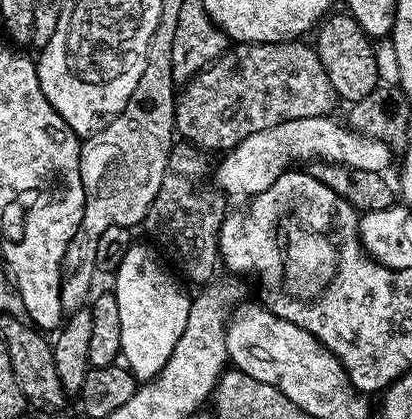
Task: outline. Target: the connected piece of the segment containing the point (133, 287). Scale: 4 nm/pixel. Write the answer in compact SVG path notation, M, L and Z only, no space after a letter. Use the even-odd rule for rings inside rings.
M132 242L125 261L121 261L113 273L113 294L121 317L121 359L139 381L150 381L165 369L173 349L177 349L177 341L181 341L181 333L185 333L192 300L190 294L183 292L184 284L168 270L156 248L148 246Z

